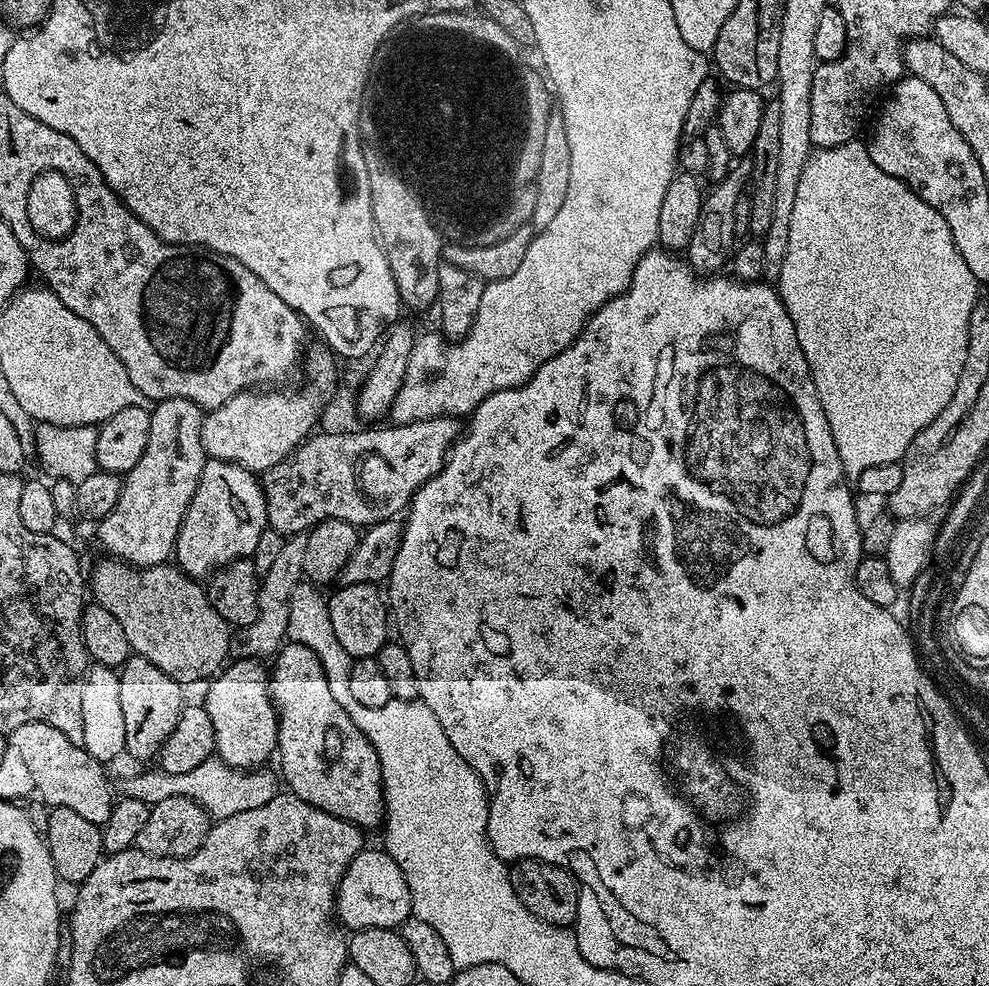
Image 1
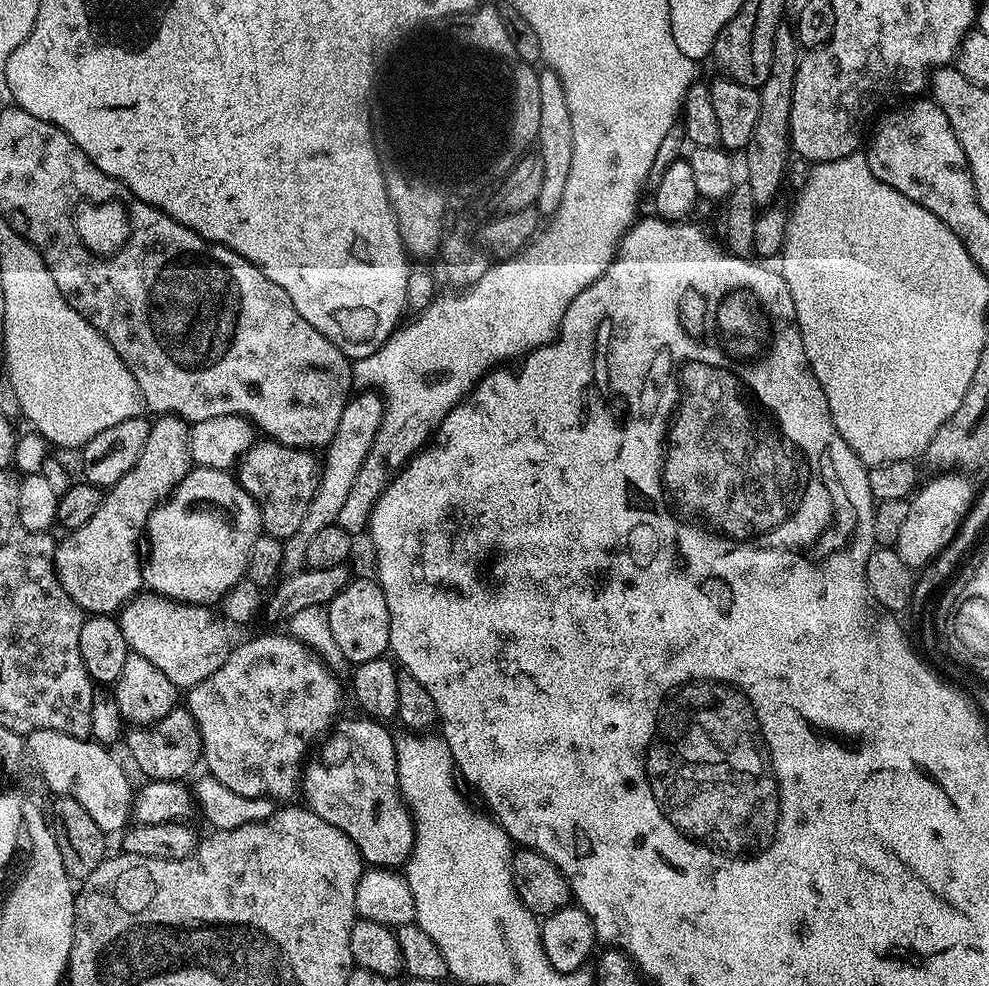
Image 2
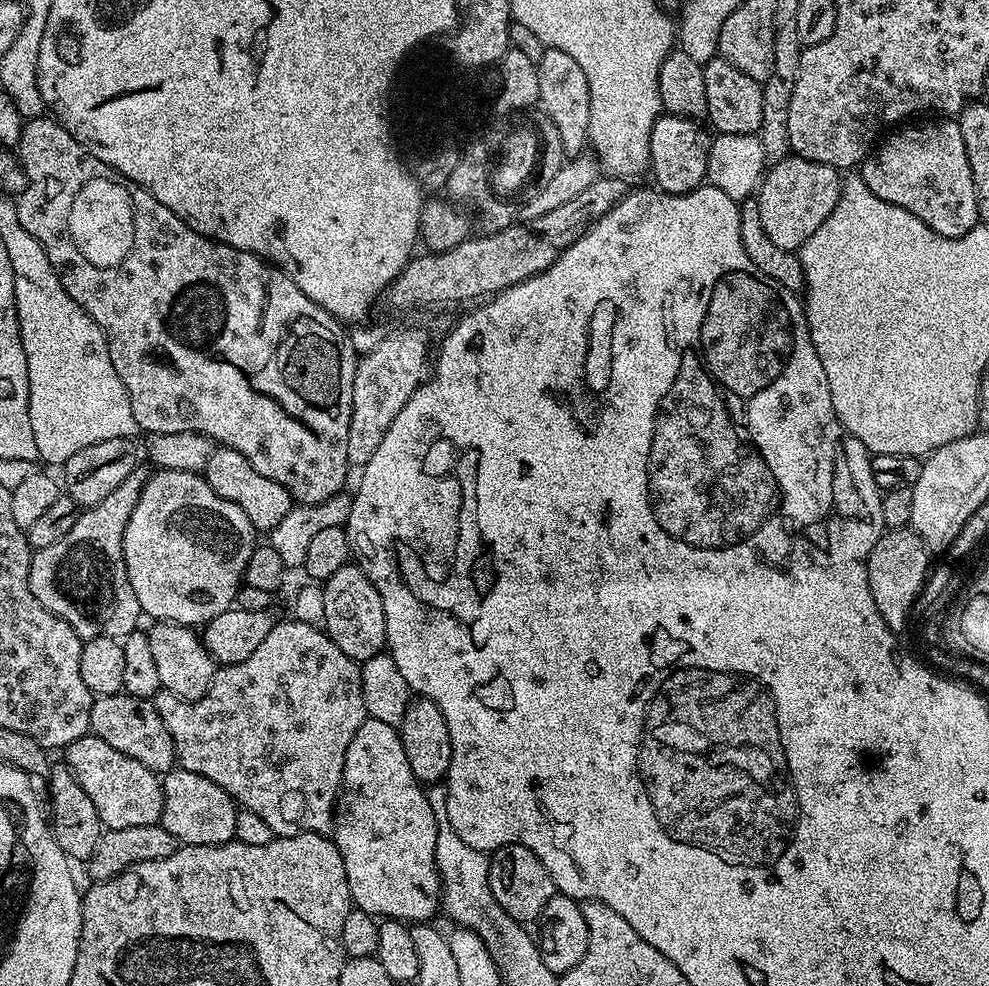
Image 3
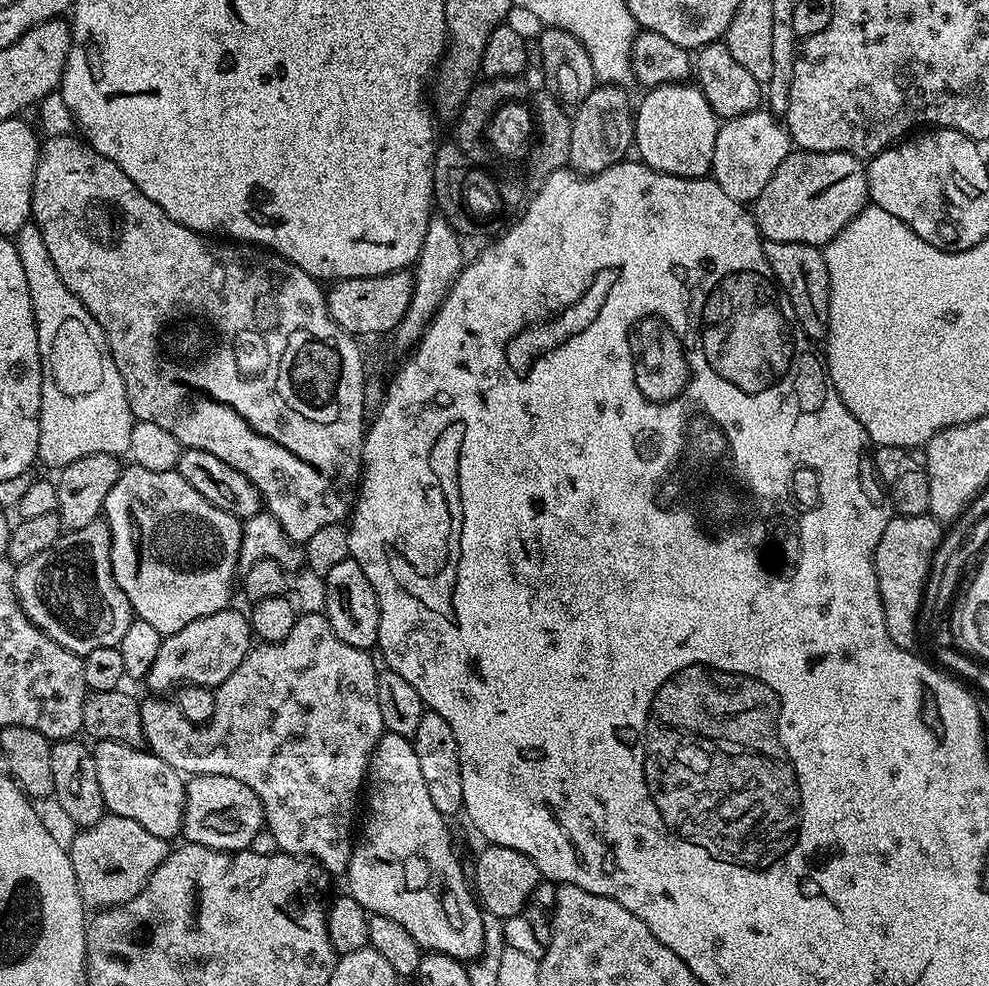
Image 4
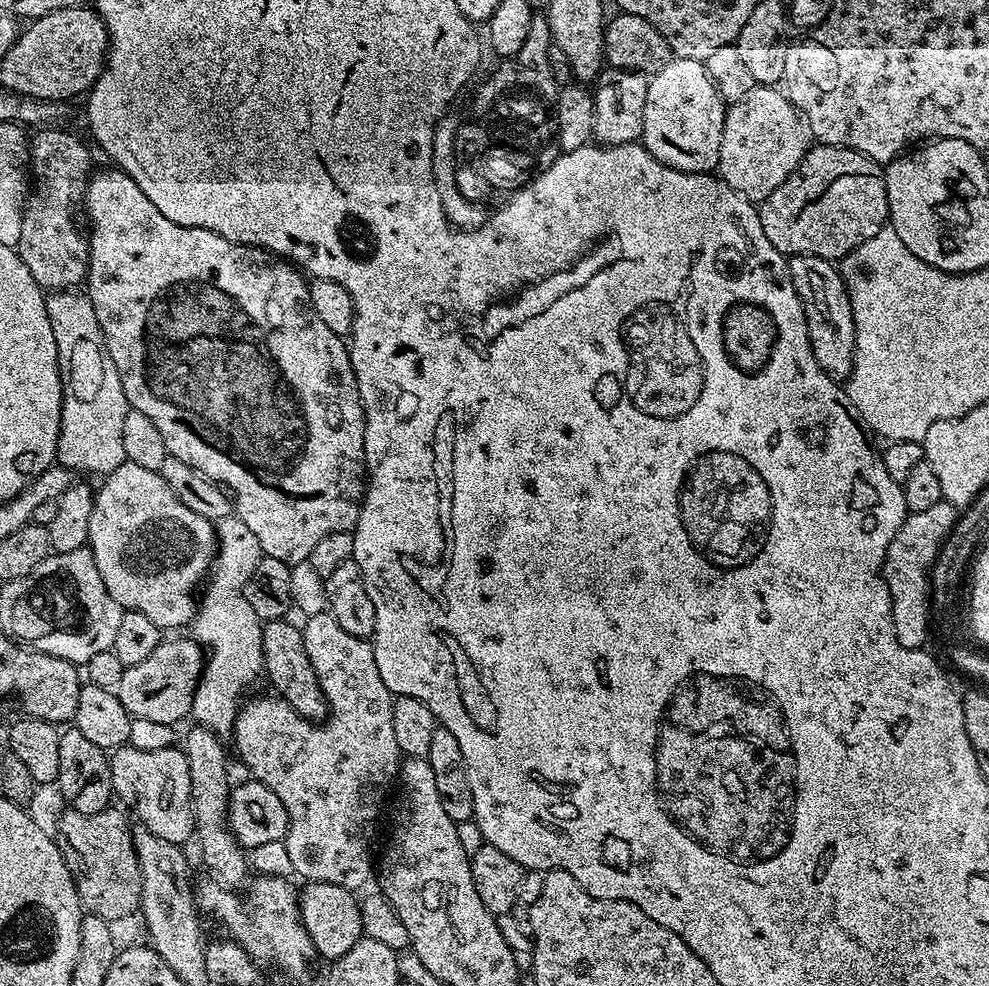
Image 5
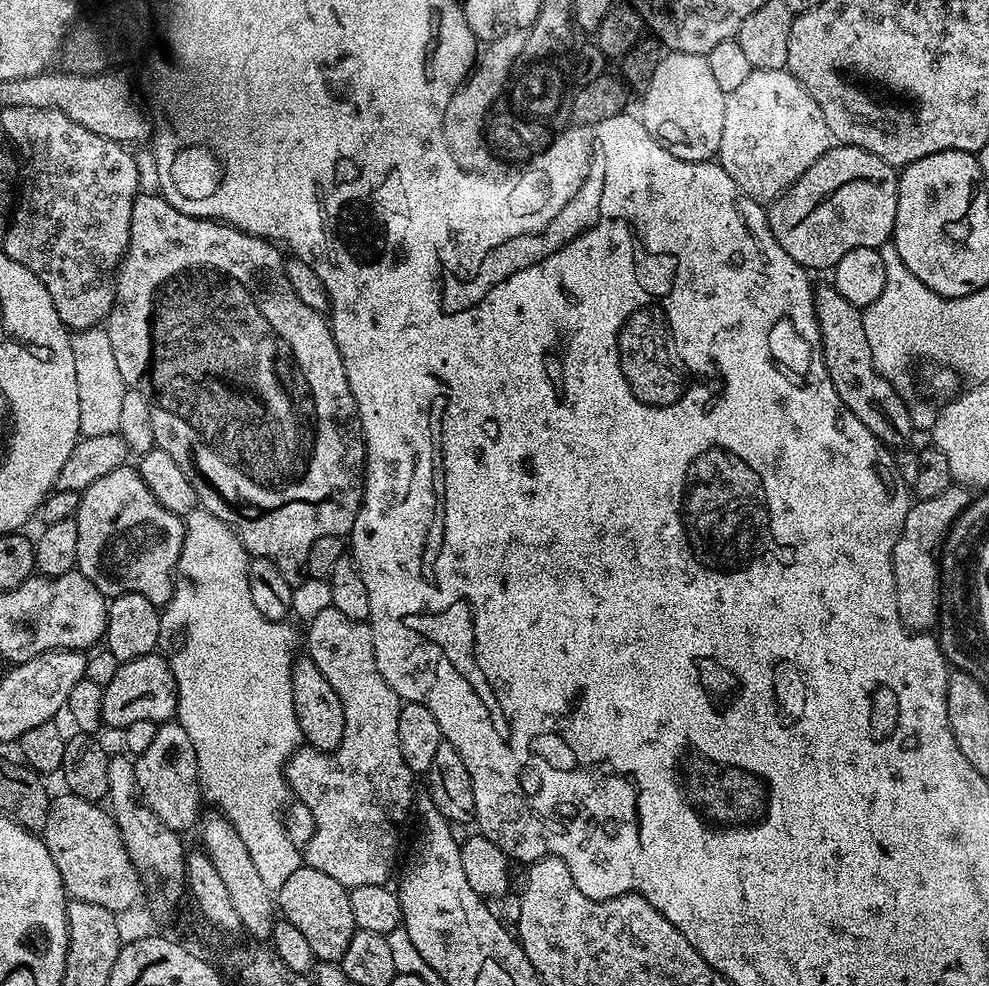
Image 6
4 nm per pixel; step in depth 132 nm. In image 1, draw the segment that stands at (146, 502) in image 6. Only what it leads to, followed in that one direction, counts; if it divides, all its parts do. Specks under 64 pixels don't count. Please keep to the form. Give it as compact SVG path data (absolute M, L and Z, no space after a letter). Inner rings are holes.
M205 459L202 478L194 490L194 498L190 498L190 506L186 510L180 533L176 539L175 563L180 571L187 576L193 578L211 577L216 569L224 568L236 560L251 557L254 546L258 546L258 538L262 538L264 529L267 527L268 515L266 514L264 489L254 473L249 468L231 464L225 460Z

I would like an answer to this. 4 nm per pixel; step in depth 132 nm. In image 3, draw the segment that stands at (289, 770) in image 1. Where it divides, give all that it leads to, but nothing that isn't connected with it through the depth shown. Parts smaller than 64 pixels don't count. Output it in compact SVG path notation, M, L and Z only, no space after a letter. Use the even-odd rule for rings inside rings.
M369 718L362 722L358 734L354 734L346 750L344 782L330 836L342 854L355 907L377 918L405 922L428 922L435 912L441 911L440 871L436 865L438 824L425 785L416 779L410 762L406 762L406 750L397 725Z

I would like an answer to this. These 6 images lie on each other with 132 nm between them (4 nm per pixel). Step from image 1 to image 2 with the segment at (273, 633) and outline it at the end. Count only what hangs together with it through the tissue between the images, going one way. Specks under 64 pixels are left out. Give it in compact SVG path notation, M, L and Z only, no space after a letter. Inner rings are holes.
M360 390L349 399L342 410L342 418L338 422L338 430L334 430L334 438L323 449L322 467L316 482L316 493L306 510L306 518L302 518L302 526L298 526L290 539L284 541L284 567L288 570L300 570L305 567L306 546L318 530L337 523L340 519L342 505L358 478L358 470L362 470L362 462L366 454L370 454L370 446L374 446L374 438L380 433L384 418L384 398L376 390Z

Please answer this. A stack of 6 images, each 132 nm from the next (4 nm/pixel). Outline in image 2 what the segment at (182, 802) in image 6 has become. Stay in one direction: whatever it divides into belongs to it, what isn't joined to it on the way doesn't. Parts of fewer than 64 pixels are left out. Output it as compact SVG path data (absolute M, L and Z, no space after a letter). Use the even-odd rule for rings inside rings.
M58 730L27 733L26 743L31 763L36 763L52 794L74 798L106 834L120 834L129 827L134 784L128 781L127 770L108 753L105 745L91 738L79 740Z

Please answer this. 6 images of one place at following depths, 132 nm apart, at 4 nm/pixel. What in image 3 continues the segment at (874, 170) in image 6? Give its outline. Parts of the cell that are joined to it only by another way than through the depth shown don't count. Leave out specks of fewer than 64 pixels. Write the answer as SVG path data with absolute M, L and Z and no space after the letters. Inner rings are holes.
M789 154L777 160L765 171L754 199L758 202L758 214L766 238L782 250L796 252L830 218L834 206L838 206L842 176L839 171L822 162L810 162L806 158Z

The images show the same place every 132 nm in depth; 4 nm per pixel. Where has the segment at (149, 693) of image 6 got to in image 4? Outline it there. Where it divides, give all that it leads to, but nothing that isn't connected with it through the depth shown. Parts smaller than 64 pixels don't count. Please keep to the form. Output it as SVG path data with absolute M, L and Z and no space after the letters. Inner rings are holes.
M229 606L218 614L206 614L206 618L198 618L198 622L190 622L190 626L182 626L182 630L163 637L158 658L154 658L154 664L150 666L146 677L147 691L152 694L168 694L168 691L171 693L181 686L215 690L222 682L226 682L226 678L230 678L230 674L234 674L234 670L242 666L242 658L246 658L246 654L254 646L252 625L249 624L247 615L243 611L235 612L234 608Z

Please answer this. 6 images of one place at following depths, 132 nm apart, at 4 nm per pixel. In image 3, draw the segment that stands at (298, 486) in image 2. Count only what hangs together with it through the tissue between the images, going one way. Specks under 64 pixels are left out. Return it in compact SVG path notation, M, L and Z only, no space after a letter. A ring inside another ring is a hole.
M213 447L202 475L214 494L226 498L226 502L234 502L234 506L238 506L238 510L242 510L242 514L250 518L250 526L257 533L270 534L274 526L278 526L278 522L282 522L282 518L286 518L288 511L294 507L294 501L285 488L278 486L274 478L258 474L258 470L250 466L248 459L233 448Z

